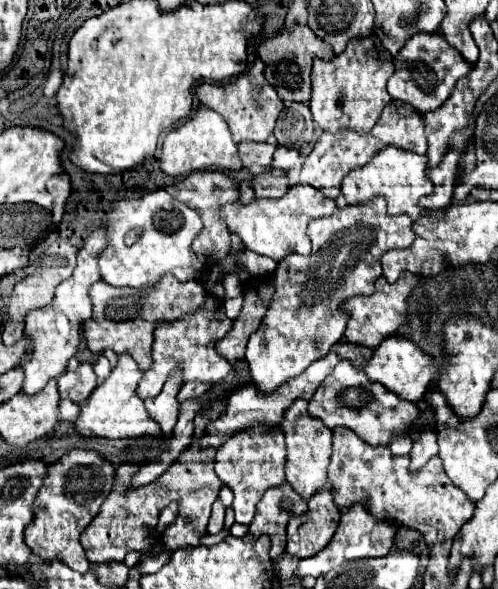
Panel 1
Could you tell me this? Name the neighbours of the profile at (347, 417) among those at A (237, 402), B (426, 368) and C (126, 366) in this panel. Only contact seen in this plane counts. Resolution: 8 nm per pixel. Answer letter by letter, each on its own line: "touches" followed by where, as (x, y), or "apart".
A: touches (332, 370)
B: touches (386, 388)
C: apart

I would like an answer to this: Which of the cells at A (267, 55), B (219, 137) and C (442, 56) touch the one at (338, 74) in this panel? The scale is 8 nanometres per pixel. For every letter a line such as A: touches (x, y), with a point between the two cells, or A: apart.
A: touches (310, 75)
B: apart
C: touches (389, 78)

